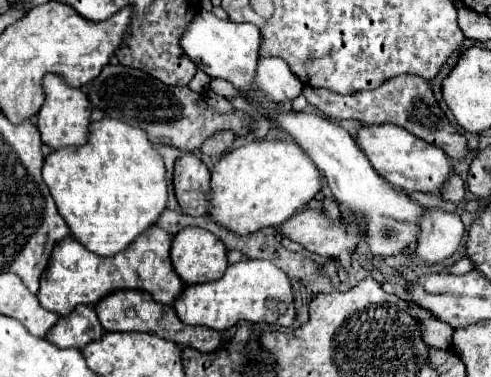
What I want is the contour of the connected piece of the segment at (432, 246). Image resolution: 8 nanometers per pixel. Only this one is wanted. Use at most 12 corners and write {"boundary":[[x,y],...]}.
{"boundary":[[428,209],[416,257],[428,267],[452,257],[464,237],[456,213]]}

